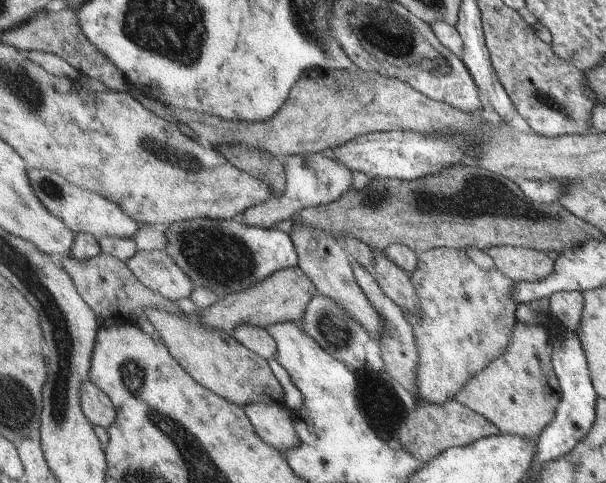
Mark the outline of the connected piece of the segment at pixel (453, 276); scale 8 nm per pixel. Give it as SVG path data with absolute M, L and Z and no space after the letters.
M436 247L419 253L417 260L418 266L410 278L415 285L420 312L404 312L404 315L414 328L418 344L418 396L430 404L444 404L446 400L455 399L478 370L502 356L508 348L512 328L518 321L515 315L518 305L512 296L516 282L497 268L484 269L477 264L477 258L471 259L471 253L466 249Z

